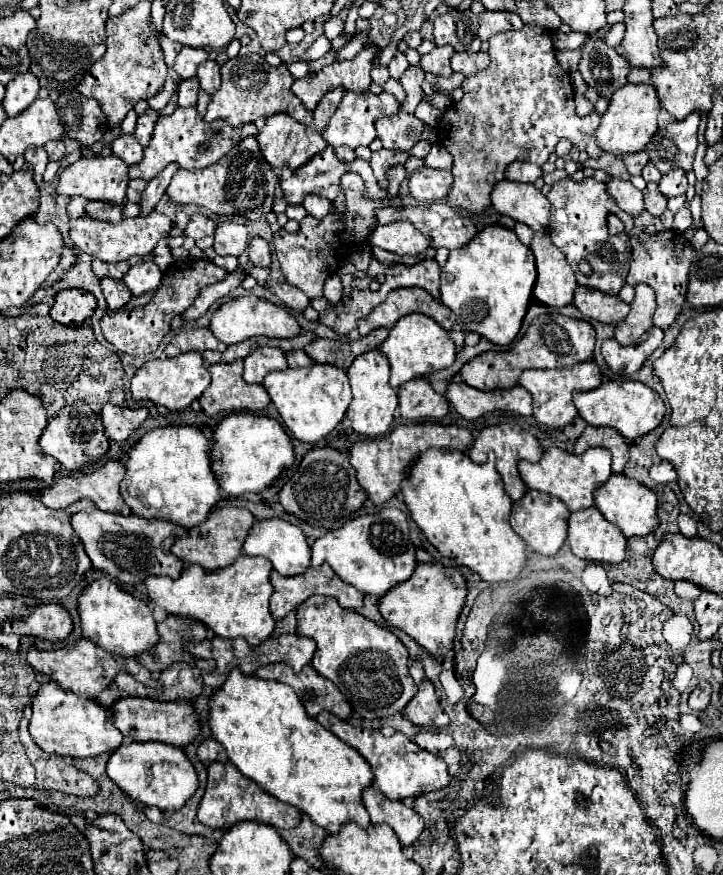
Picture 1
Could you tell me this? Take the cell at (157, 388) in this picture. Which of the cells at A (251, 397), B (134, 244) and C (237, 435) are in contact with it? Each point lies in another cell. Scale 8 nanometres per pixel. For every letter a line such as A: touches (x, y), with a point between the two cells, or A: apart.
A: touches (209, 382)
B: apart
C: apart

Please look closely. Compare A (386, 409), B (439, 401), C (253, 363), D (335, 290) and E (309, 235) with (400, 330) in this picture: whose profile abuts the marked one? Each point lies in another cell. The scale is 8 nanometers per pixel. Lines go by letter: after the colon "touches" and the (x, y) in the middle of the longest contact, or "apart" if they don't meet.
A: touches (389, 369)
B: touches (409, 380)
C: apart
D: apart
E: apart

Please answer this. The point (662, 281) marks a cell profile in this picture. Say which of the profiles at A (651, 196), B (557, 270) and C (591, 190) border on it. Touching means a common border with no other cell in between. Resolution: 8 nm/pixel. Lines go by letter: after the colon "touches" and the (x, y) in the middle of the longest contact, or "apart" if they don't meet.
A: touches (650, 213)
B: apart
C: touches (630, 248)

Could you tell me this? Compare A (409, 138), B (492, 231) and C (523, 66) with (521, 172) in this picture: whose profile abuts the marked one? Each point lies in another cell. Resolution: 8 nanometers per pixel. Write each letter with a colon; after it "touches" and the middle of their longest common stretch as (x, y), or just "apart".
A: apart
B: apart
C: touches (520, 160)

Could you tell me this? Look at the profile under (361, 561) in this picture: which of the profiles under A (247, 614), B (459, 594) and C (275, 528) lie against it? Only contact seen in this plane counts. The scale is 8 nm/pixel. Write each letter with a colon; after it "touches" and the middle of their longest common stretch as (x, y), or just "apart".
A: apart
B: touches (400, 582)
C: touches (311, 555)

